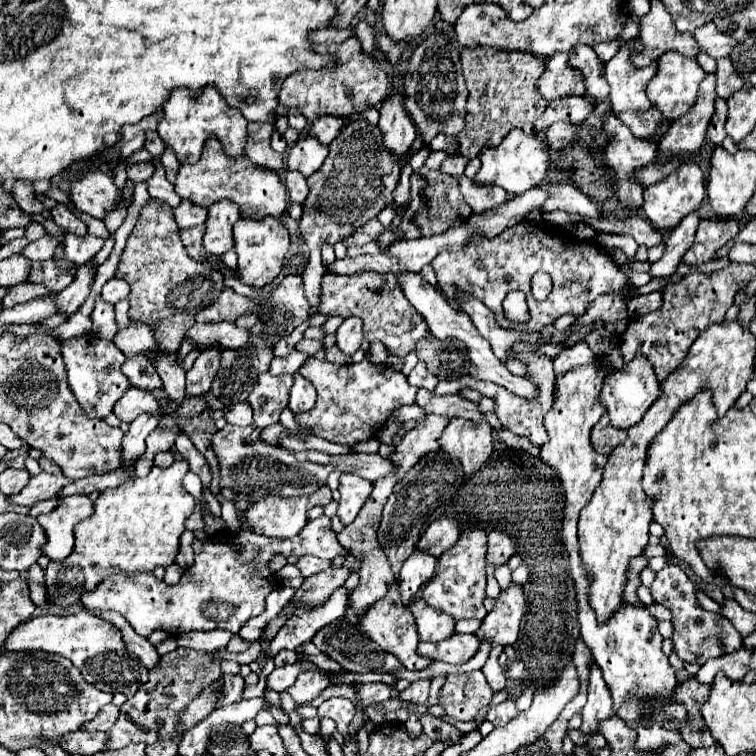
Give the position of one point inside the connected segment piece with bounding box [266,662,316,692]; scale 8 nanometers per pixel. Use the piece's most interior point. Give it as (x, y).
(279, 679)

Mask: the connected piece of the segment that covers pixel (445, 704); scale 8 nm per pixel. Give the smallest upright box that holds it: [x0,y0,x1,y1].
[438,670,492,722]

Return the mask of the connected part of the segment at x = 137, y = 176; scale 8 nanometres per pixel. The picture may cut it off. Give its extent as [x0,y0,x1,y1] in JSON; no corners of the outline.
[126,162,154,182]

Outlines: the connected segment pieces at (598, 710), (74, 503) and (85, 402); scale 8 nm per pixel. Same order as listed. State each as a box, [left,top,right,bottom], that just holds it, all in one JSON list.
[[582,660,612,734],[38,496,92,562],[62,336,130,420]]

